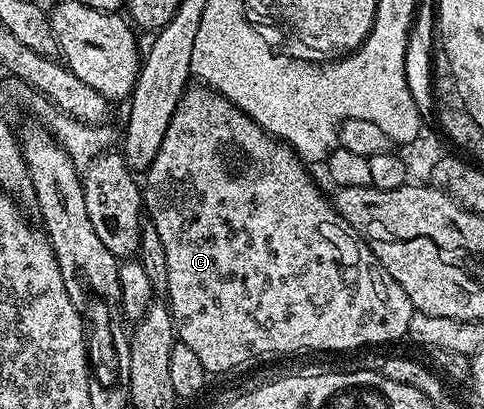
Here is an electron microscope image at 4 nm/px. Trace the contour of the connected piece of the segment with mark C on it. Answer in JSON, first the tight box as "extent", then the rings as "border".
{"extent":[142,83,414,375],"border":[[[203,83],[193,84],[191,87],[185,89],[182,99],[170,119],[170,127],[166,127],[166,139],[162,139],[162,147],[158,147],[158,155],[154,155],[154,163],[146,171],[145,177],[148,178],[143,178],[142,209],[146,214],[147,220],[157,228],[159,238],[162,239],[163,250],[166,251],[166,266],[169,271],[169,289],[166,305],[172,311],[172,323],[176,327],[179,344],[190,347],[190,351],[194,351],[194,355],[198,355],[199,361],[202,362],[202,367],[210,375],[228,373],[231,369],[236,369],[239,365],[244,365],[247,361],[254,360],[255,357],[272,357],[275,353],[344,353],[347,349],[360,349],[363,345],[384,345],[387,341],[398,340],[400,336],[403,338],[408,332],[414,310],[410,299],[406,295],[406,291],[402,291],[402,287],[398,282],[380,266],[380,261],[372,254],[371,247],[364,241],[361,241],[358,234],[344,222],[344,216],[336,210],[335,204],[329,198],[328,201],[324,198],[323,191],[312,182],[312,177],[308,174],[308,169],[309,166],[301,161],[300,156],[290,146],[273,137],[271,133],[267,133],[261,125],[254,123],[254,119],[246,116],[237,105],[227,101],[215,89],[210,89]]]}

